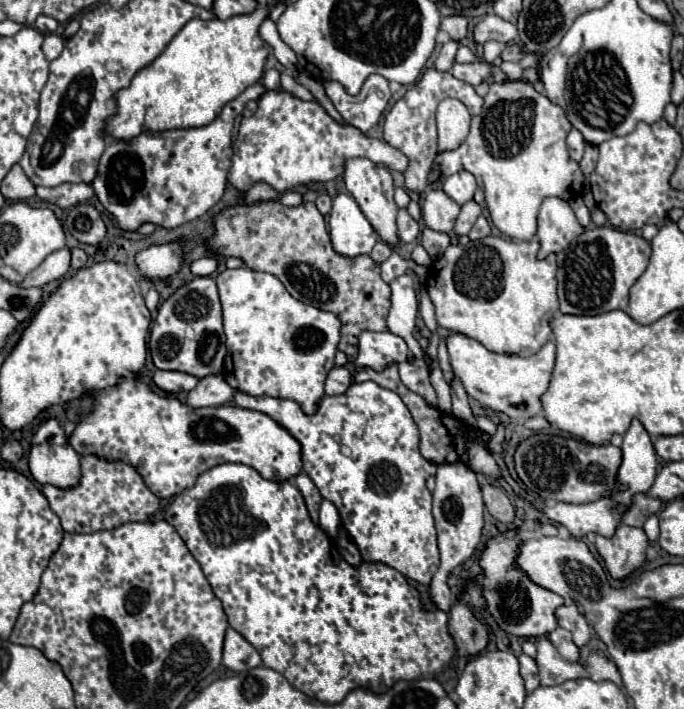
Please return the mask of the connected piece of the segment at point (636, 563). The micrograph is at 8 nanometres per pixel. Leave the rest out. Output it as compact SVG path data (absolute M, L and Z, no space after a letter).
M620 525L612 539L596 535L596 549L612 579L624 581L646 563L648 537L644 529Z

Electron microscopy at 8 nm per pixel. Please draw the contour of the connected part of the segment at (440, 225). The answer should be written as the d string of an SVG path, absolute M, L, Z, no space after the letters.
M436 187L430 193L426 193L422 203L422 219L430 229L450 233L454 229L458 213L460 205L452 201L442 189Z

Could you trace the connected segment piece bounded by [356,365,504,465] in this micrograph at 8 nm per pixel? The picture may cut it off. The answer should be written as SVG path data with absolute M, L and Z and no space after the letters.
M390 365L390 367L384 369L382 373L378 373L378 371L370 369L370 367L358 367L358 369L356 369L356 381L358 381L358 383L360 383L360 381L374 381L374 383L378 383L380 387L390 389L390 391L394 391L394 393L398 393L398 395L402 397L402 401L404 401L406 407L410 409L410 413L412 413L418 429L420 429L420 453L422 453L424 459L428 459L428 461L434 463L434 465L442 465L442 463L466 463L466 461L468 461L468 447L466 447L466 445L468 445L470 439L482 441L484 447L488 447L488 451L492 451L492 453L496 453L496 455L502 453L502 443L504 443L504 425L502 425L502 423L496 425L496 433L494 433L494 435L490 435L490 433L486 433L486 431L480 431L480 429L468 431L470 427L468 427L462 419L456 419L456 417L450 417L450 415L442 413L440 409L436 409L436 407L432 407L430 403L426 403L424 397L420 397L418 393L410 391L410 389L400 381L400 377L398 377L398 367L396 367L396 365Z

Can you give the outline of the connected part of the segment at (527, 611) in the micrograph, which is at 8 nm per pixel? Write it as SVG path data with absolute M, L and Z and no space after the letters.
M508 531L496 539L490 539L482 551L482 557L480 557L480 565L482 565L482 571L484 571L484 597L486 597L486 603L488 603L488 613L498 621L498 625L516 635L516 637L540 637L540 635L548 635L552 633L556 627L558 627L558 621L556 621L556 609L564 603L564 599L548 589L542 589L538 585L534 585L520 569L516 569L514 565L514 559L516 559L516 549L518 549L518 539L516 539L516 533L514 531Z

